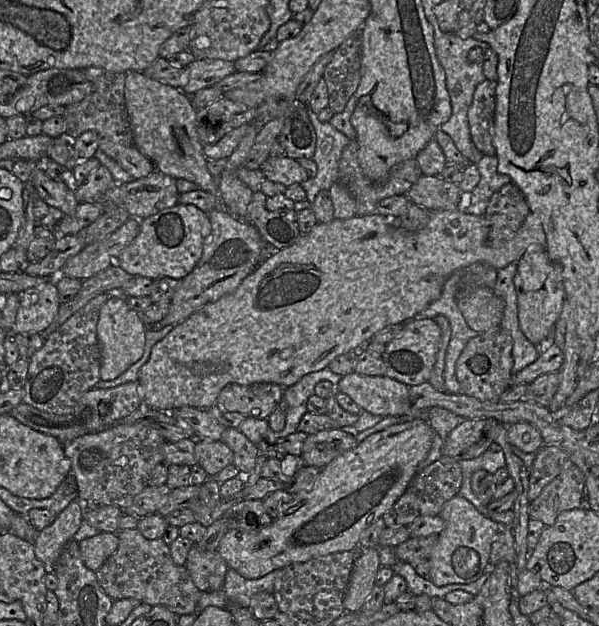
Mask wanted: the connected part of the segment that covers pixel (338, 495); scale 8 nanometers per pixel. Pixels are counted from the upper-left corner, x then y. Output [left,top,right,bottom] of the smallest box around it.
[217,418,435,579]

